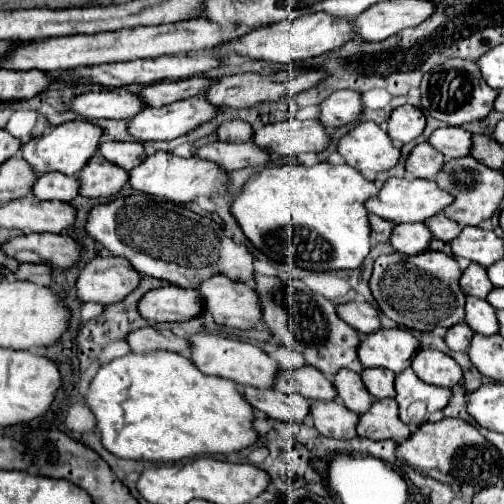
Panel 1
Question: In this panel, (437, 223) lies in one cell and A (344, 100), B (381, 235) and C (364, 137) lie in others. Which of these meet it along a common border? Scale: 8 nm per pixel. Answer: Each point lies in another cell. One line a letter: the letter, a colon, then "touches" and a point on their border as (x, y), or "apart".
A: apart
B: apart
C: apart

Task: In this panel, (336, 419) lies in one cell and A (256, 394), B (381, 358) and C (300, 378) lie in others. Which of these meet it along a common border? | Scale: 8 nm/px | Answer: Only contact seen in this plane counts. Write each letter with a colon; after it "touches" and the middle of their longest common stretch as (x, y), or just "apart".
A: touches (308, 410)
B: apart
C: touches (324, 399)

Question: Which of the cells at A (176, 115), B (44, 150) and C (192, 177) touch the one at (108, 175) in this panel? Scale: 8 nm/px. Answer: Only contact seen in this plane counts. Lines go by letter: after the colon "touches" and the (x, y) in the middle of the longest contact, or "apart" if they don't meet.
A: apart
B: touches (85, 163)
C: touches (127, 178)

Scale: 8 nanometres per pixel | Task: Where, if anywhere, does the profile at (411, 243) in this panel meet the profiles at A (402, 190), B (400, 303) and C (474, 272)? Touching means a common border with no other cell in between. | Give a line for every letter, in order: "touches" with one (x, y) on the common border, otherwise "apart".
A: touches (409, 222)
B: touches (410, 254)
C: apart

